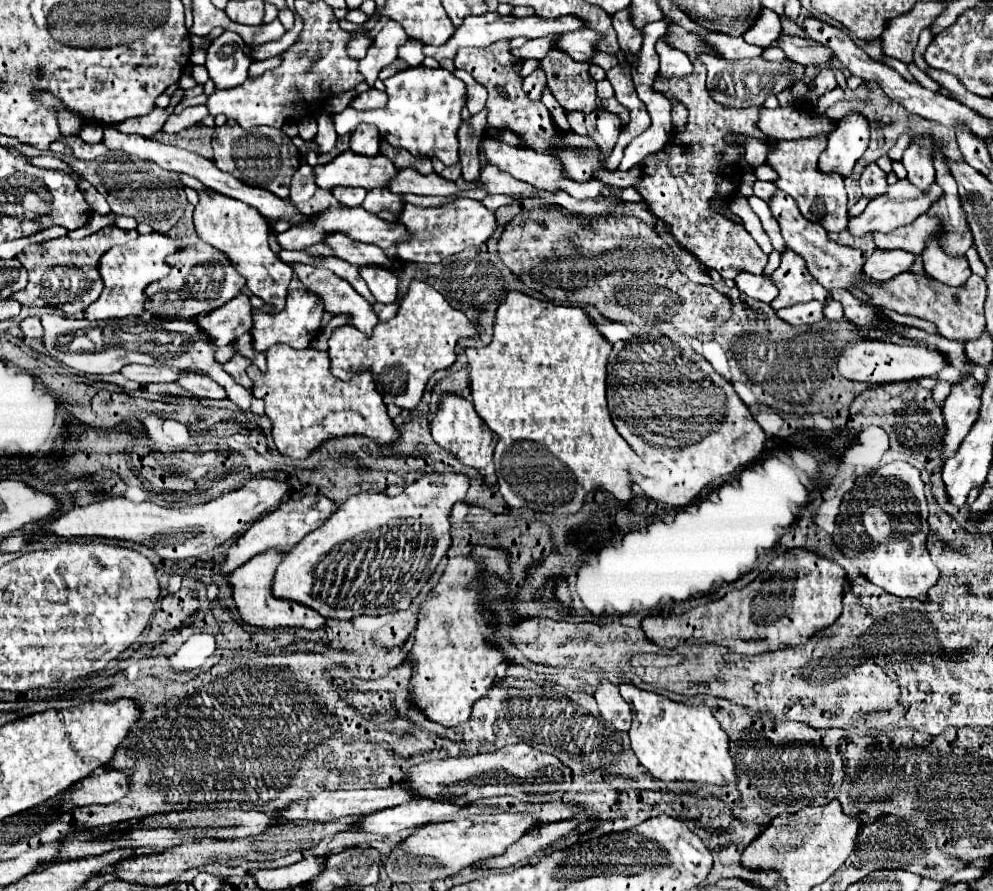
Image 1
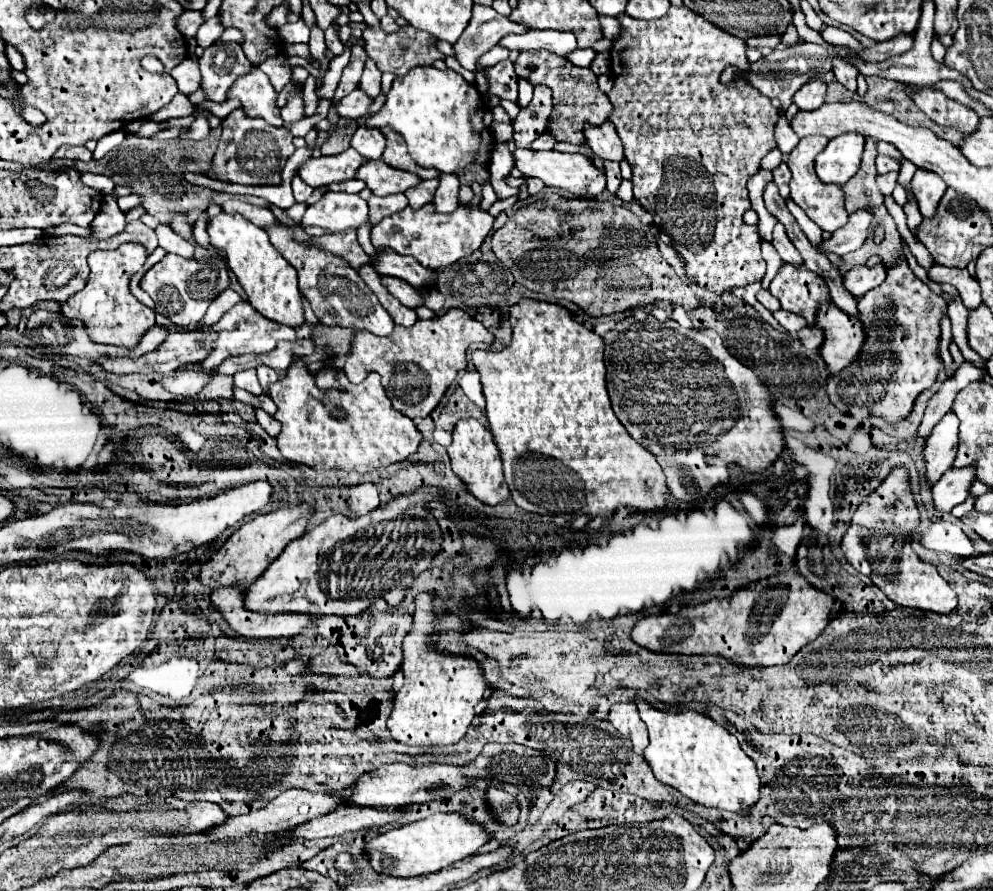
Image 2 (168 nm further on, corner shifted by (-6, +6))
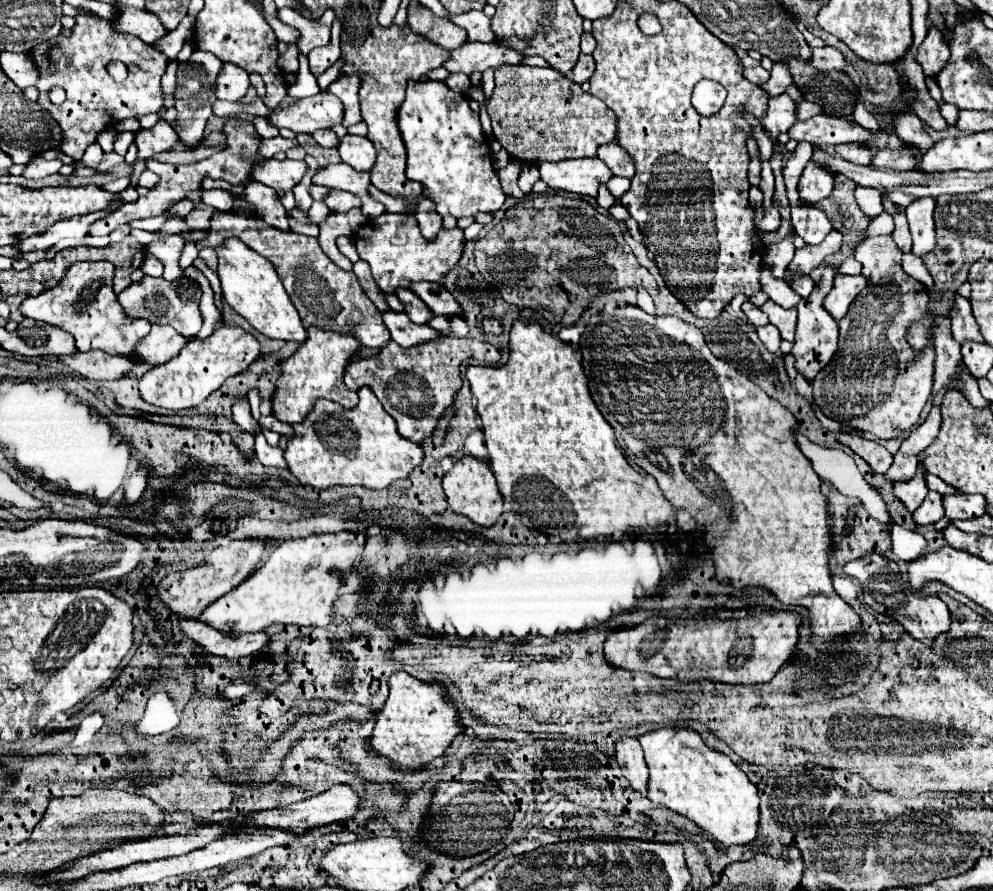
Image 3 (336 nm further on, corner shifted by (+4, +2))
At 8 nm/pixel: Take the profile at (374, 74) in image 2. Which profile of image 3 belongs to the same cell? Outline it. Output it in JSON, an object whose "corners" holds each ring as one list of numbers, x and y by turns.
{"corners":[[349,75,349,77,339,77,335,83,331,83,331,87,327,92,333,93,335,97,341,99,343,107,345,107,345,115,343,115,343,127,351,127,355,123,361,121,361,111,359,111,359,93,361,81,357,75]]}

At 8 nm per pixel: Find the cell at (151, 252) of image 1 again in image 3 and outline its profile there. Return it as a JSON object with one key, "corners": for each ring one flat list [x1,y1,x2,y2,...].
{"corners":[[105,261,73,263,59,285,43,291,37,297,27,297,19,305,19,311,27,319,71,333,77,351,101,349,109,355,127,355,127,351,131,351,131,347,135,347,135,343,149,333,151,323,145,319,127,319,127,315,123,315,123,309,113,295,113,271,115,267]]}

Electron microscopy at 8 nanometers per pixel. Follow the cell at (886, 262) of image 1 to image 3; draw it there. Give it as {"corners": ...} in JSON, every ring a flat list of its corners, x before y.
{"corners":[[837,275,835,277,835,285,829,291,829,295,825,297,823,307,831,313,831,317,835,321,841,321,847,315,849,305,853,303,853,299,863,291,863,287,867,285,867,281,861,275]]}

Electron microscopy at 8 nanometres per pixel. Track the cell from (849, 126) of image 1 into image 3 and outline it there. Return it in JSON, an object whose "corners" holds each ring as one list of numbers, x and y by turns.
{"corners":[[807,163,801,179,799,179,799,201,803,205,817,205,819,201,823,201,829,193,831,193,831,183,833,183,833,175,827,175,821,167,815,167,815,163]]}

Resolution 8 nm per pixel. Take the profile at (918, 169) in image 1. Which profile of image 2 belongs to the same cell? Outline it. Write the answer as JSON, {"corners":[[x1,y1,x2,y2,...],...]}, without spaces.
{"corners":[[917,169,915,177,911,179,911,189,913,189,913,193,915,193,917,201,919,201,921,215,929,217,937,209,937,203,943,197,947,185,943,183,943,179,937,173]]}

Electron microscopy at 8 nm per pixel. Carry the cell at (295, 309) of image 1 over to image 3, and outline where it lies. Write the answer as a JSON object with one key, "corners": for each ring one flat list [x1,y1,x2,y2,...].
{"corners":[[223,325,211,337,203,341,187,343,177,357,167,363,149,369,139,381,139,395,157,407,165,407,171,411,183,411,197,407,205,401,215,389,219,389,225,379,245,371,259,357,259,343,253,335,243,331,241,327]]}

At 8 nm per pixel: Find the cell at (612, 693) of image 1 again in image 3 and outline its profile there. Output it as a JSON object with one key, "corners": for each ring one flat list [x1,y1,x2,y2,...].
{"corners":[[621,739,617,741,617,763,625,775,625,779,631,783,635,791,641,795,647,795,647,781,649,781,649,769,643,759,643,749,639,747,637,739]]}

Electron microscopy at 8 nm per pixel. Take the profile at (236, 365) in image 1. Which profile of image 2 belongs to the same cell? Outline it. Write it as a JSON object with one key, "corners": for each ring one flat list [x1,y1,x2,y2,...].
{"corners":[[245,369,245,371,235,373,235,385,241,387,241,389,247,389,253,395,261,395,263,393,263,387,259,385,255,369]]}

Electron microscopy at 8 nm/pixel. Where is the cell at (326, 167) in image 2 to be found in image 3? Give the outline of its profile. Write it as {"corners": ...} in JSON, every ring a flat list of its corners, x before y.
{"corners":[[267,159,259,165,255,165,255,169,251,171,251,181,263,183,275,191,289,191,293,189,303,173,305,173,305,161,291,161,291,159]]}

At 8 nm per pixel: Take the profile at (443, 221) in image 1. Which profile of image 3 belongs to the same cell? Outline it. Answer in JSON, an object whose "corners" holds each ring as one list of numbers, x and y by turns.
{"corners":[[383,213,377,219,371,219,355,235,355,245,359,257,369,263,371,273,383,293,395,293,397,289,409,289,415,281,439,281,449,269,453,269,463,253,463,231,461,229,441,229,435,243,421,239,419,225,413,215,403,213]]}

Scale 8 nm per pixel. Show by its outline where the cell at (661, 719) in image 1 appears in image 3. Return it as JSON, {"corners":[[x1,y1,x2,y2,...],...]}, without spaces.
{"corners":[[663,727,645,733,639,741,651,773,647,797,655,805,687,817,725,847,747,845,757,837,757,787,727,755,705,747,701,737,691,729]]}

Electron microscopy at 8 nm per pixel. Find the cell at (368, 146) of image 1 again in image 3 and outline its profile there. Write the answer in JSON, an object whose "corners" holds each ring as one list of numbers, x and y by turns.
{"corners":[[345,135,339,143,339,155,341,161,351,165,355,171,369,171,375,165,375,147,369,143,367,137,357,135]]}

